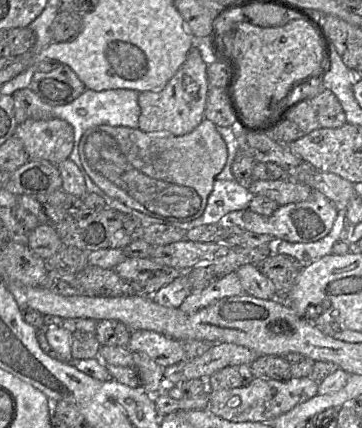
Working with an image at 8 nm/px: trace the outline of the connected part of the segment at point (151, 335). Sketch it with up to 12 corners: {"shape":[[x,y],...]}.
{"shape":[[133,331],[126,348],[164,368],[186,359],[183,342]]}

